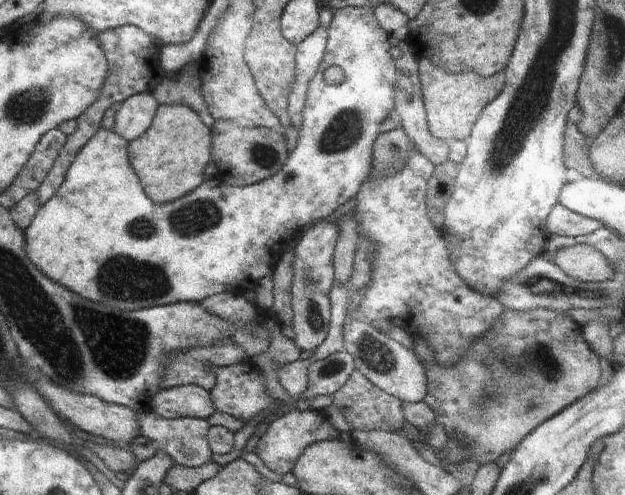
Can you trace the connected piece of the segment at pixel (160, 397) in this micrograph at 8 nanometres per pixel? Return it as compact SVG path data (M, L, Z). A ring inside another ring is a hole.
M196 385L162 389L153 396L151 408L165 419L180 417L209 419L216 412L210 392Z

